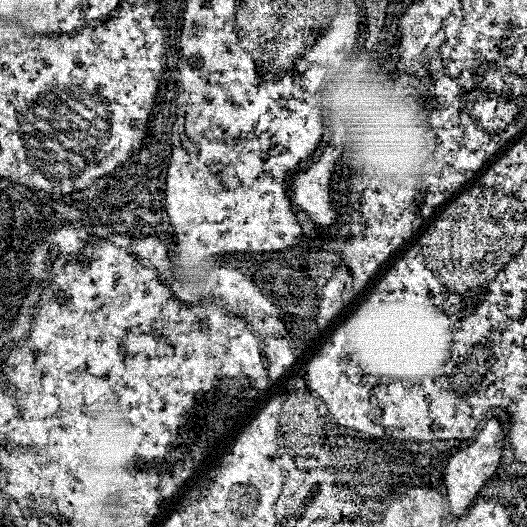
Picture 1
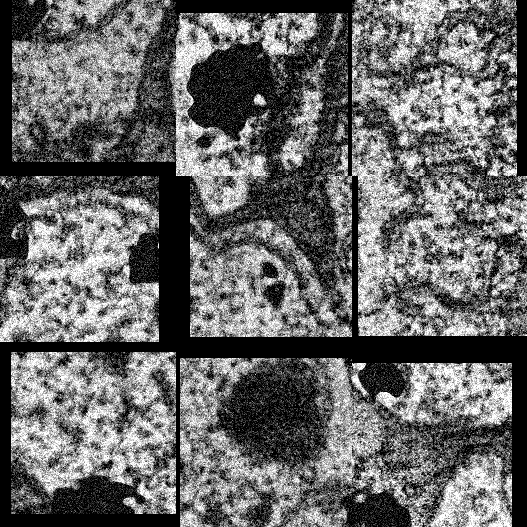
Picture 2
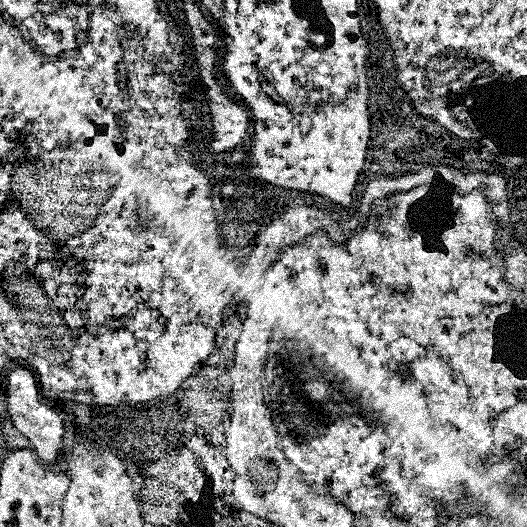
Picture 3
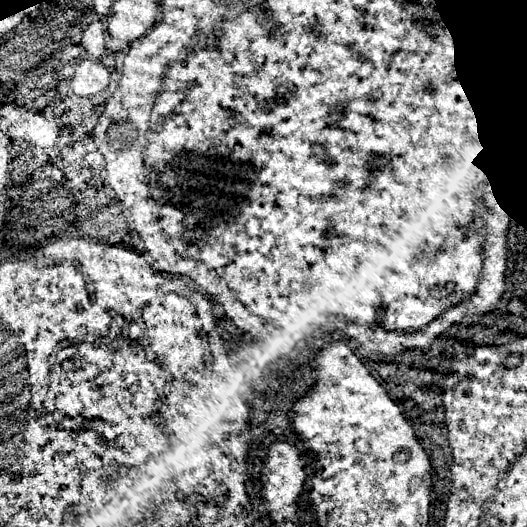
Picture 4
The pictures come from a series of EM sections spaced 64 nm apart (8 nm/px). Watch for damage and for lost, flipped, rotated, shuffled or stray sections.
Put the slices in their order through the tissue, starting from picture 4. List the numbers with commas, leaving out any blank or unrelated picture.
4, 2, 3, 1

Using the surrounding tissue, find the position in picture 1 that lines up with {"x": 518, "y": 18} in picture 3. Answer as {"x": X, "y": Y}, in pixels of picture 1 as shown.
{"x": 15, "y": 62}

